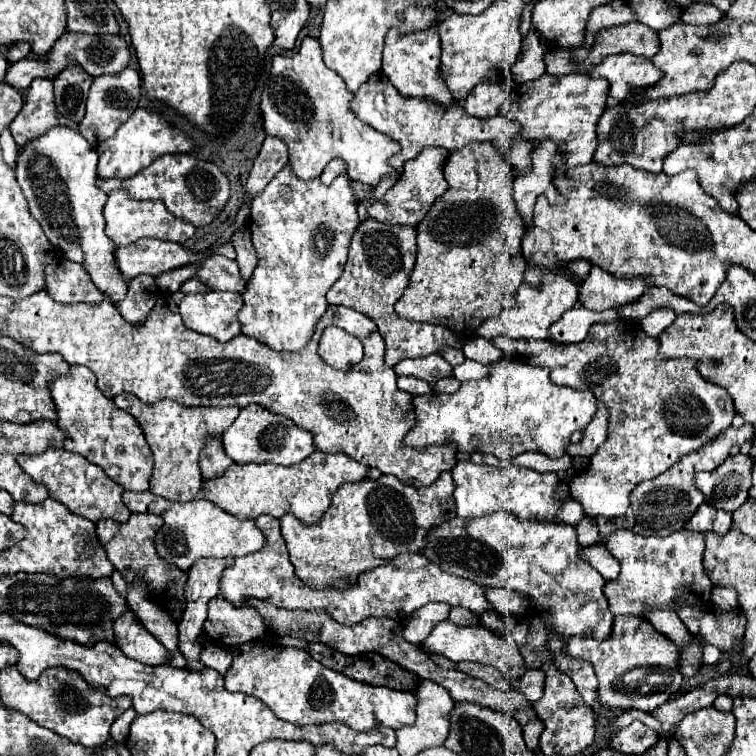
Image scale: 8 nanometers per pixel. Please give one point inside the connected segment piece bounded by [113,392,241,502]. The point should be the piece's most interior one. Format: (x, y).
(177, 435)

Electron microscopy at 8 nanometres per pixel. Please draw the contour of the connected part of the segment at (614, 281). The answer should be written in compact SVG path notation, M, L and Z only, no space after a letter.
M591 266L591 272L587 274L579 290L579 300L585 308L601 312L607 308L621 308L625 304L633 304L647 290L649 282L645 278L621 278L605 272L603 268Z

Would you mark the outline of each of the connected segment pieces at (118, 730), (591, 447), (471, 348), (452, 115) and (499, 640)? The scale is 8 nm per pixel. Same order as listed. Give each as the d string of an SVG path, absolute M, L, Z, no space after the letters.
M127 708L115 722L113 722L113 726L111 726L111 738L115 740L115 742L119 742L119 744L123 744L125 740L127 740L127 736L129 736L129 726L131 726L131 722L137 718L137 712L133 710L133 708Z
M599 404L593 422L585 428L583 440L569 446L567 454L571 458L591 458L597 452L597 448L605 442L605 436L607 436L607 416L609 416L607 408Z
M481 336L467 340L463 344L463 354L481 364L491 364L503 356L503 352L493 342L489 342L487 338L481 338Z
M381 72L373 74L371 80L367 84L363 84L357 92L355 92L355 100L353 100L353 112L367 122L369 126L373 126L379 132L385 132L387 136L391 136L393 140L397 140L401 144L401 152L393 158L395 168L403 168L405 160L415 158L423 148L427 146L443 146L449 152L467 146L469 142L483 142L483 140L491 140L495 144L495 148L499 148L499 152L509 158L509 164L515 170L525 170L529 168L529 152L537 146L537 144L527 144L525 140L521 140L517 136L517 124L507 120L505 116L497 114L493 118L471 118L465 116L465 110L459 104L449 106L447 110L437 106L431 100L419 100L419 98L403 98L399 96L399 92L389 84L389 80L385 80L385 76Z
M449 620L439 622L433 632L427 636L425 642L419 644L421 650L425 654L439 654L445 656L453 662L479 662L479 664L491 664L497 670L503 672L503 676L509 680L509 684L513 684L517 690L521 690L525 694L527 700L535 702L543 696L543 680L545 674L541 670L533 670L523 662L523 656L519 654L519 648L515 644L515 640L511 636L499 636L489 632L487 628L479 628L479 626L455 626Z

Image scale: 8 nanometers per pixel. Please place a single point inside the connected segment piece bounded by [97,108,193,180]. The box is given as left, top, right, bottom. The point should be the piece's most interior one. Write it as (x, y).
(145, 136)

